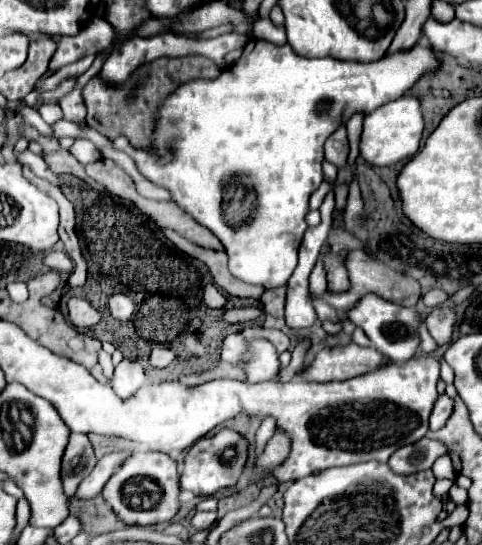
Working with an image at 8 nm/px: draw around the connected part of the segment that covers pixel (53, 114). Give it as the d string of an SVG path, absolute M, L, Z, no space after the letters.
M43 105L43 107L39 109L39 113L41 113L43 121L49 123L49 125L53 125L53 123L57 123L57 121L63 119L63 111L61 111L59 105Z

